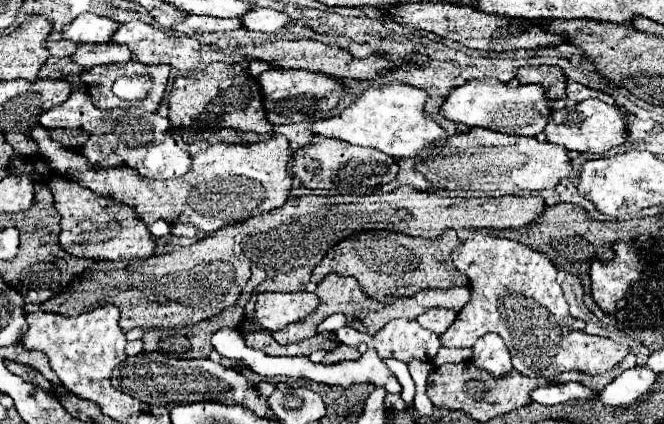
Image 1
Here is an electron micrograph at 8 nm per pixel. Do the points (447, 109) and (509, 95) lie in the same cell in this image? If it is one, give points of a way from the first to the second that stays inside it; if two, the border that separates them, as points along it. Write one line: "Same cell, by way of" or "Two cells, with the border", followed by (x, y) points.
Same cell, by way of (459, 108)

